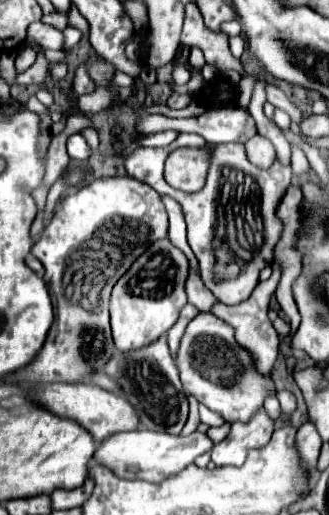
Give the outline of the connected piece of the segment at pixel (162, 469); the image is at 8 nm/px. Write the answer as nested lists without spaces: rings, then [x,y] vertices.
[[[141,429],[141,431],[131,431],[131,433],[123,431],[121,435],[109,435],[109,439],[103,439],[97,445],[93,457],[95,457],[95,461],[109,467],[119,477],[159,483],[159,481],[179,473],[181,469],[191,465],[195,461],[195,457],[199,457],[211,449],[213,449],[213,441],[201,431],[181,437],[181,435],[169,435],[169,433]]]

